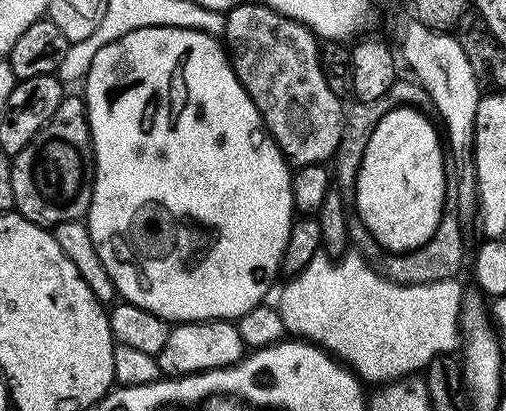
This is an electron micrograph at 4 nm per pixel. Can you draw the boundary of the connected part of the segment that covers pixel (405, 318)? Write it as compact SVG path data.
M318 253L315 257L311 257L310 263L308 263L303 270L292 276L288 282L289 284L282 289L281 296L275 300L277 312L283 321L286 332L288 332L290 336L316 343L317 346L325 348L330 355L344 363L358 379L364 381L366 384L377 383L376 385L384 385L404 380L406 377L420 372L436 355L447 355L456 352L456 347L458 350L458 348L462 346L463 306L461 307L461 302L465 299L465 291L460 287L460 282L458 282L457 279L435 281L434 283L428 283L427 285L403 285L402 283L391 281L386 275L380 275L375 268L370 267L369 262L366 261L362 255L346 253L342 255L341 258L334 260L330 255Z

